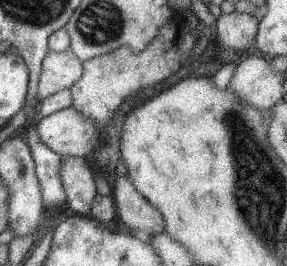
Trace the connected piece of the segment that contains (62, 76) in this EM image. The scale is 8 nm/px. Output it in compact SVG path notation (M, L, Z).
M70 49L51 51L44 57L43 73L38 81L36 102L42 102L59 90L70 89L83 73L83 61Z

